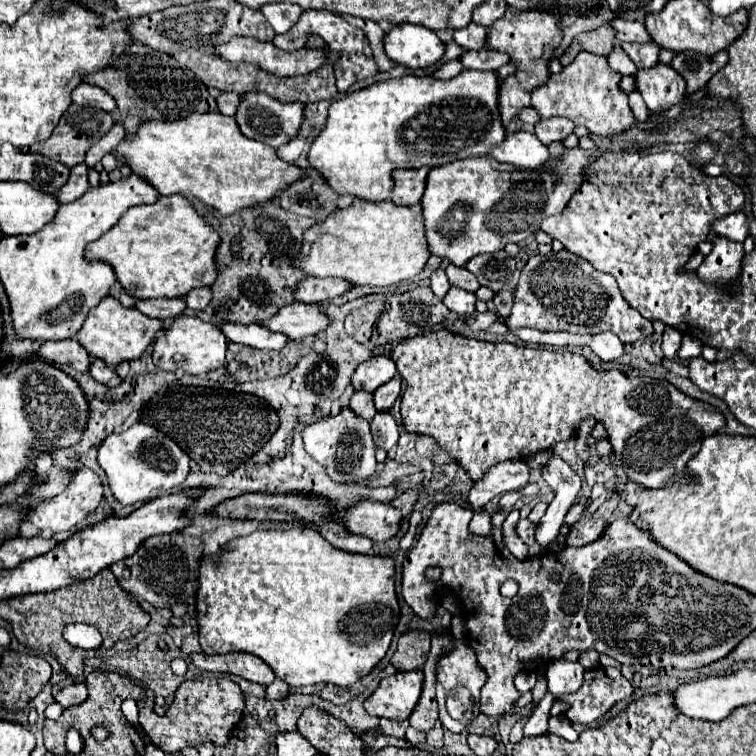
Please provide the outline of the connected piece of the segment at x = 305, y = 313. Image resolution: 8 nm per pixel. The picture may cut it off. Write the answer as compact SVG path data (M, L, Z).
M295 301L283 307L271 319L267 319L267 323L259 323L259 325L269 331L283 333L291 341L299 341L307 335L319 335L329 325L329 319L321 311L321 305L307 305Z

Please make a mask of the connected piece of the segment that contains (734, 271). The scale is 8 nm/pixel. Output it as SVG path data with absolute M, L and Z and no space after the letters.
M715 237L713 251L705 257L703 269L697 269L697 275L705 283L727 285L729 281L735 281L739 277L743 255L743 243L731 241L727 237Z

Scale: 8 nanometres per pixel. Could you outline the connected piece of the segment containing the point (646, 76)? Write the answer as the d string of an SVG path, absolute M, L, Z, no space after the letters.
M657 63L655 67L637 71L633 77L647 109L657 115L669 111L687 93L685 79L671 65Z

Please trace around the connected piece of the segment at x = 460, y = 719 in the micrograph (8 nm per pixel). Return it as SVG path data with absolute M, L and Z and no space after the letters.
M457 639L455 647L439 659L439 671L437 671L437 703L439 703L439 721L443 727L447 727L453 733L461 733L467 729L467 725L477 717L479 709L479 691L485 685L485 671L477 665L475 651L463 641Z

